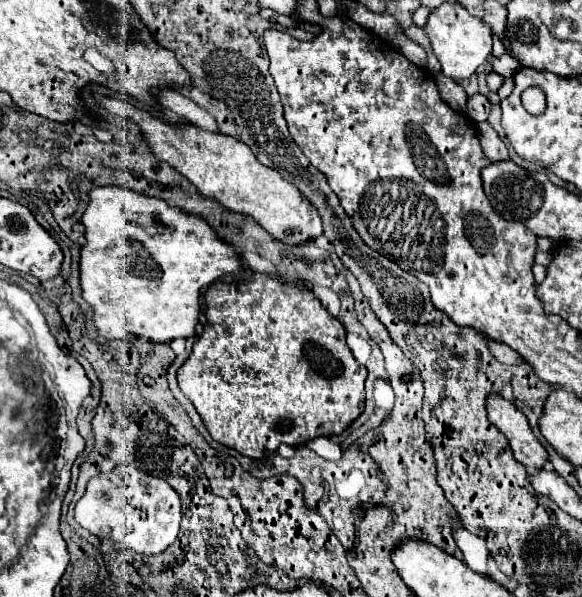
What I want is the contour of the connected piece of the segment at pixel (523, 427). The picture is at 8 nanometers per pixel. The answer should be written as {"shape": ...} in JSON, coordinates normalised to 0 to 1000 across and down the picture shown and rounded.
{"shape":[[[845,662],[835,685],[842,709],[849,709],[876,739],[887,772],[918,789],[931,786],[942,772],[942,759],[924,739],[924,732],[914,725],[904,695],[883,675],[869,672],[859,662]]]}

